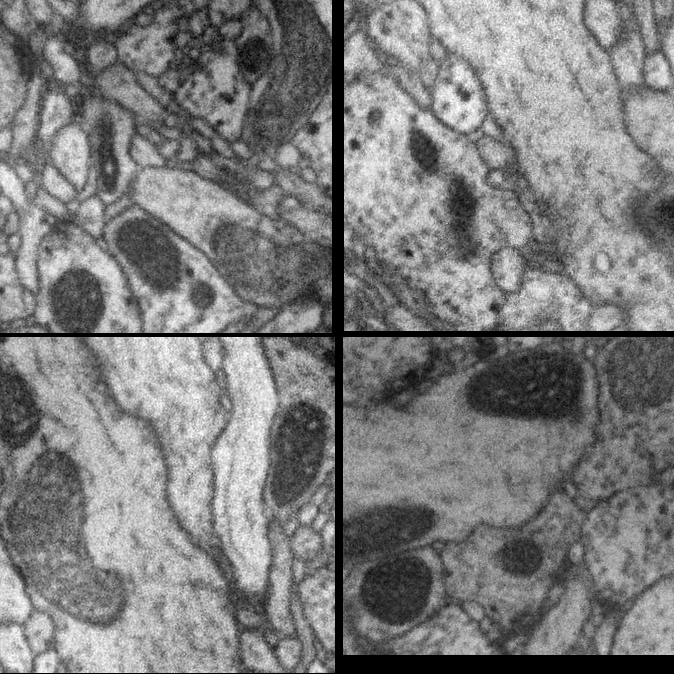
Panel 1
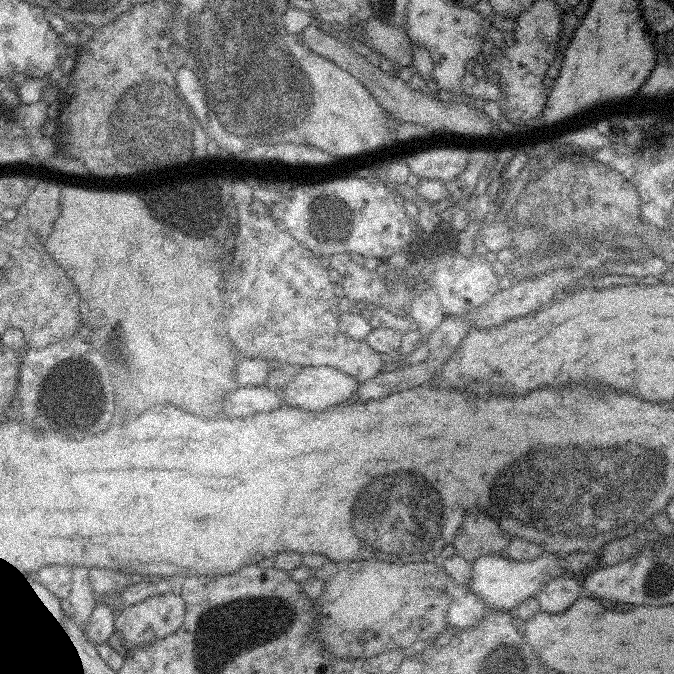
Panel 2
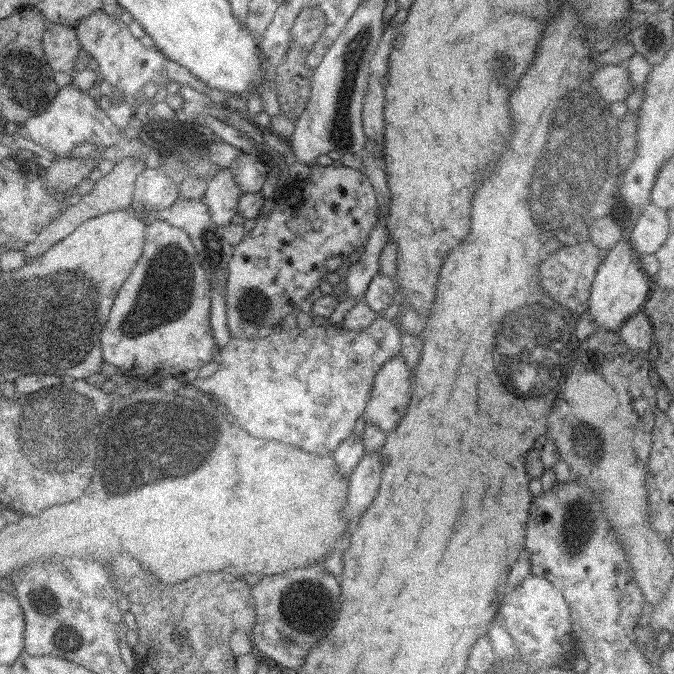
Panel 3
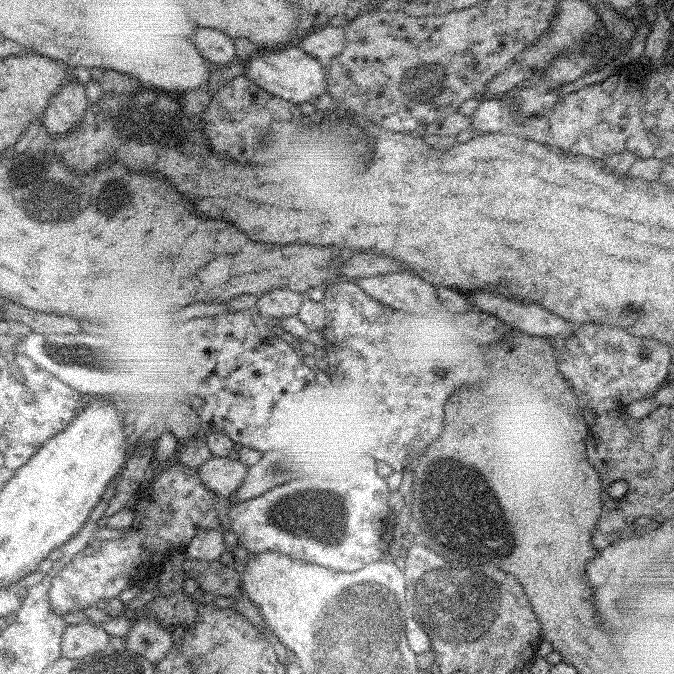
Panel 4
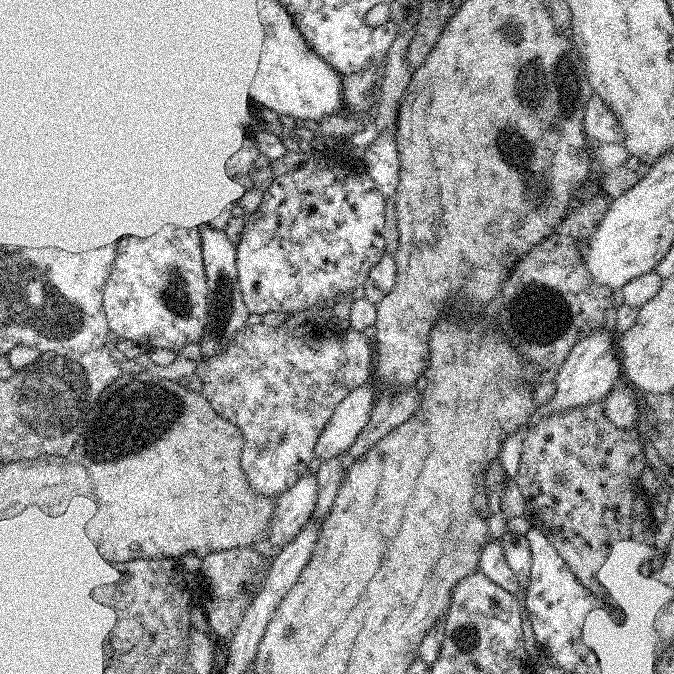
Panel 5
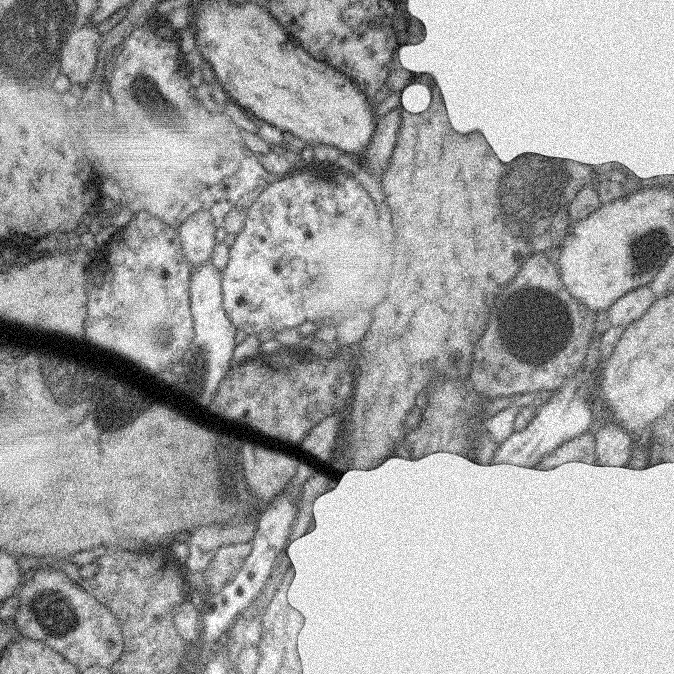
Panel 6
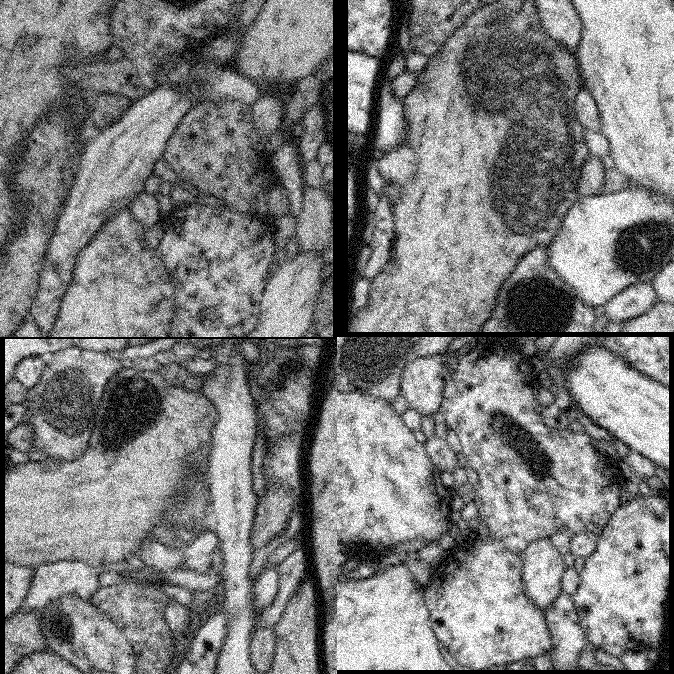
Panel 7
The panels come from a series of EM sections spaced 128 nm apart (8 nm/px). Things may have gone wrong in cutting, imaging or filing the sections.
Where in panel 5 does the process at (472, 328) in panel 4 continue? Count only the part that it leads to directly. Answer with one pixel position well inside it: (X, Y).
(295, 508)

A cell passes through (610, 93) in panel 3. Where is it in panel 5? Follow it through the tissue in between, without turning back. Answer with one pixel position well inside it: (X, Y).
(600, 122)

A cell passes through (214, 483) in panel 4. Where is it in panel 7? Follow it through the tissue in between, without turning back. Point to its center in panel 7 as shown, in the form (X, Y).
(543, 565)

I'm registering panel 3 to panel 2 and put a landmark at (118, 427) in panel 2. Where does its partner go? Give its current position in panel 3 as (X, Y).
(357, 577)

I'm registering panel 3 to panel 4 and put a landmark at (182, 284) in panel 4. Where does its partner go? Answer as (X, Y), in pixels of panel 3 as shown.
(404, 188)

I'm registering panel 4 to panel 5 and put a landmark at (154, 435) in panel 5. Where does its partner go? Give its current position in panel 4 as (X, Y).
(472, 494)

